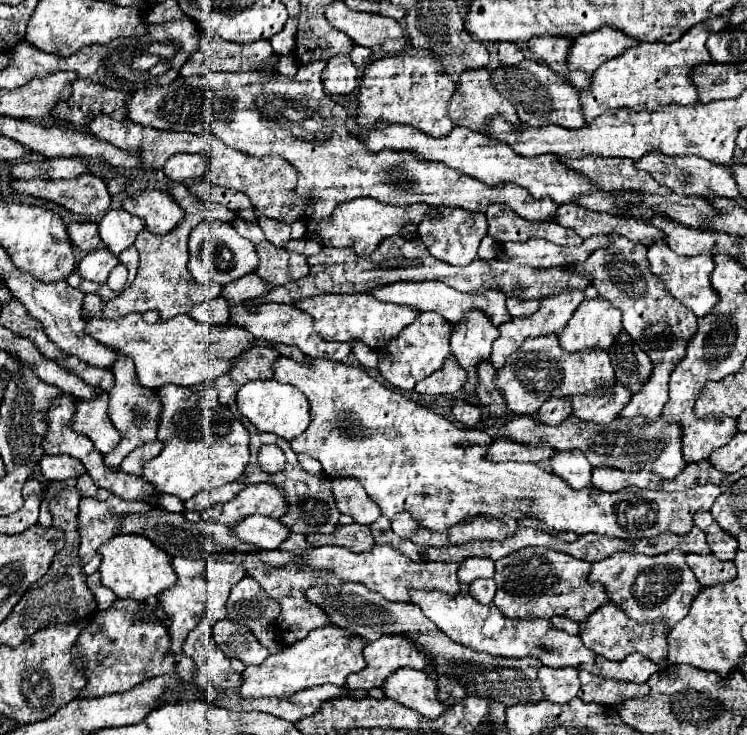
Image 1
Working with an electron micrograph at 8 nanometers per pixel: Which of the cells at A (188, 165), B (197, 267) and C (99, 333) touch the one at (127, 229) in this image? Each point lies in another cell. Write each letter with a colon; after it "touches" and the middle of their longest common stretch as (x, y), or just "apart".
A: apart
B: apart
C: apart

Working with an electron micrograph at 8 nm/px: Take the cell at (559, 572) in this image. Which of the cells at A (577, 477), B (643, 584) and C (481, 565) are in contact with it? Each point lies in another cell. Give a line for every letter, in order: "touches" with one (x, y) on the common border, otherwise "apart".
A: apart
B: touches (598, 582)
C: touches (494, 569)

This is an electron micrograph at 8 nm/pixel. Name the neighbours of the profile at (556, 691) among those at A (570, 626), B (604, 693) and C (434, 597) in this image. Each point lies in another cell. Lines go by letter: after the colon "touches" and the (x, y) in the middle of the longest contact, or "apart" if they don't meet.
A: apart
B: touches (579, 683)
C: touches (560, 668)

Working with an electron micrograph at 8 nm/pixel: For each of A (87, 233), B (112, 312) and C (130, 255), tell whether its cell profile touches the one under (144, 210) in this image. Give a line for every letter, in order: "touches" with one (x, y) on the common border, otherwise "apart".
A: apart
B: touches (177, 224)
C: apart

